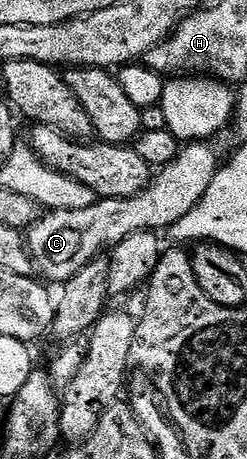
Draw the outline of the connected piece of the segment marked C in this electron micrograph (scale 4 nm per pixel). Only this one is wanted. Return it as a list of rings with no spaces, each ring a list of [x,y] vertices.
[[[192,141],[181,146],[169,164],[159,168],[153,174],[148,187],[142,189],[134,197],[125,199],[97,198],[90,209],[77,211],[49,210],[41,214],[26,231],[26,246],[32,257],[33,268],[45,275],[49,284],[63,285],[83,269],[90,261],[99,258],[105,249],[117,247],[130,233],[139,231],[163,232],[174,225],[174,221],[182,221],[202,197],[206,197],[206,189],[210,189],[210,181],[214,181],[216,172],[222,166],[222,158],[208,141]]]

